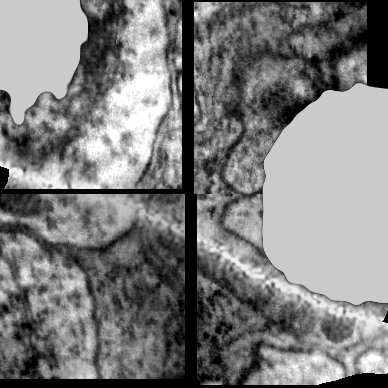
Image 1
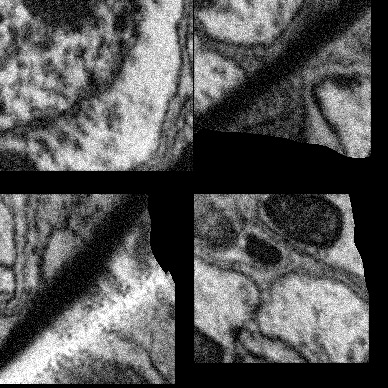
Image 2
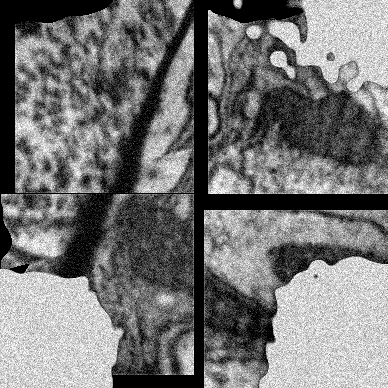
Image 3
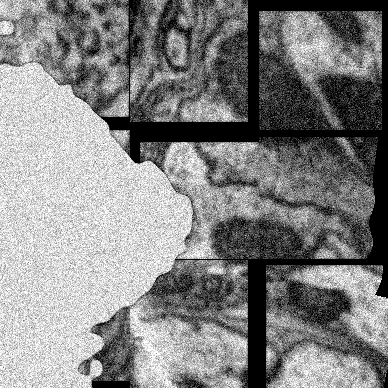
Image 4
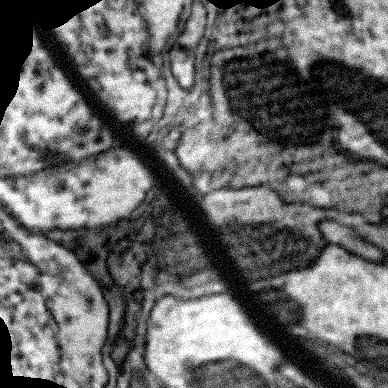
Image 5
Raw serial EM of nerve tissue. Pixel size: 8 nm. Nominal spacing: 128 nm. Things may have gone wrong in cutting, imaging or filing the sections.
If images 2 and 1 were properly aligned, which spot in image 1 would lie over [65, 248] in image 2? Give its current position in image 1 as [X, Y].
[240, 48]

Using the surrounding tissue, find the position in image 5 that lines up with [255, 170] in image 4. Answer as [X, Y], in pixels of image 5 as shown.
[257, 175]

